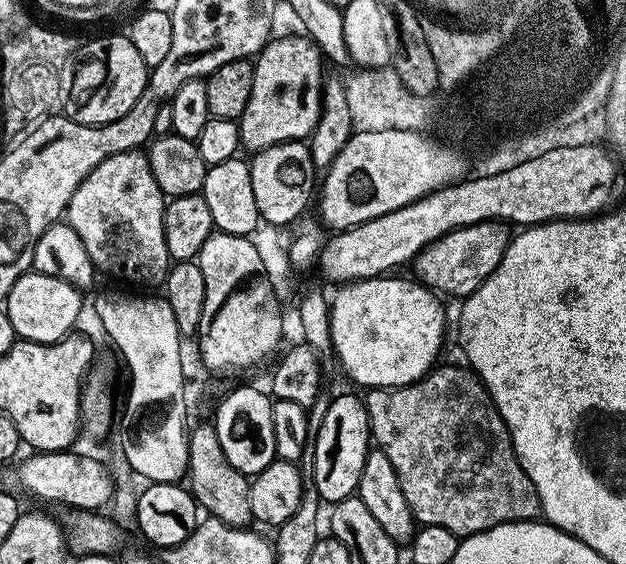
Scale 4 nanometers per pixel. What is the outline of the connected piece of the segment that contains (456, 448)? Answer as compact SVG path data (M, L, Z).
M435 366L424 378L417 379L414 383L409 383L403 387L376 387L367 390L364 395L373 442L376 444L377 450L382 451L388 457L388 461L392 461L392 469L396 469L396 477L400 481L400 489L404 493L404 501L408 503L408 509L419 524L428 527L440 525L459 537L475 535L505 523L528 523L537 520L542 515L542 502L536 493L536 485L532 485L528 473L524 473L524 469L514 452L506 423L500 417L498 410L494 408L494 402L490 400L486 386L473 371L465 366L462 366L463 368L442 366Z

